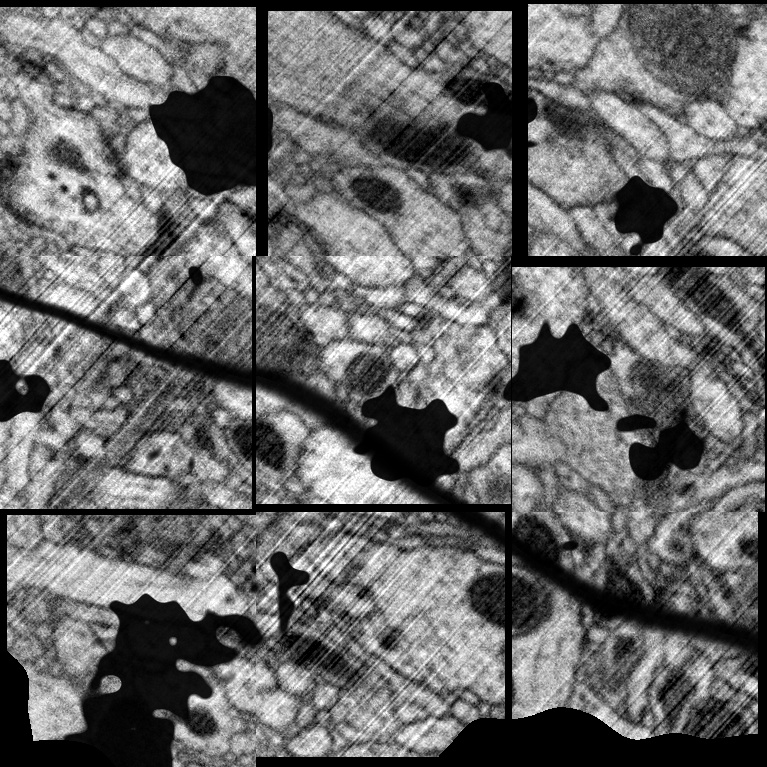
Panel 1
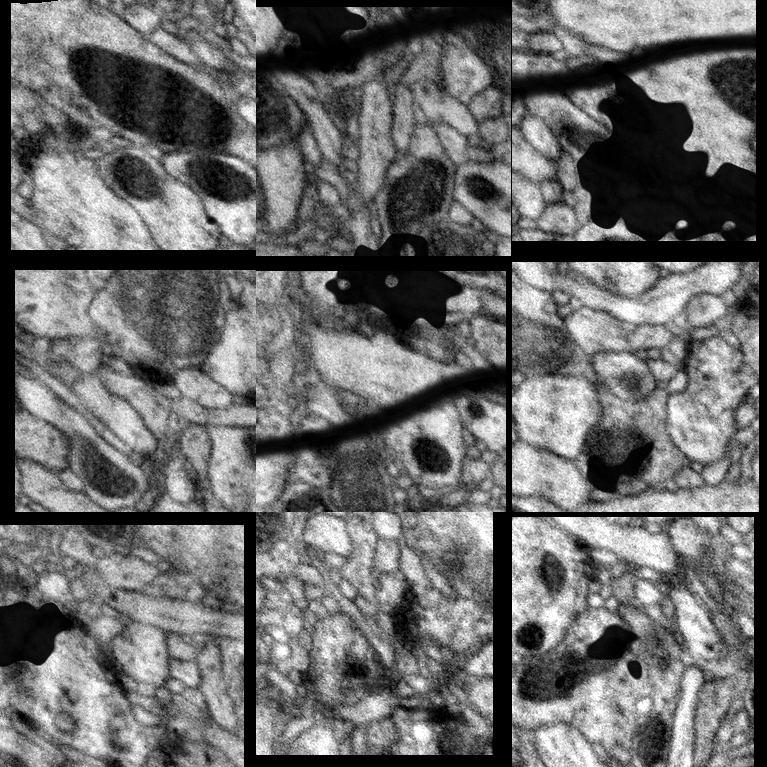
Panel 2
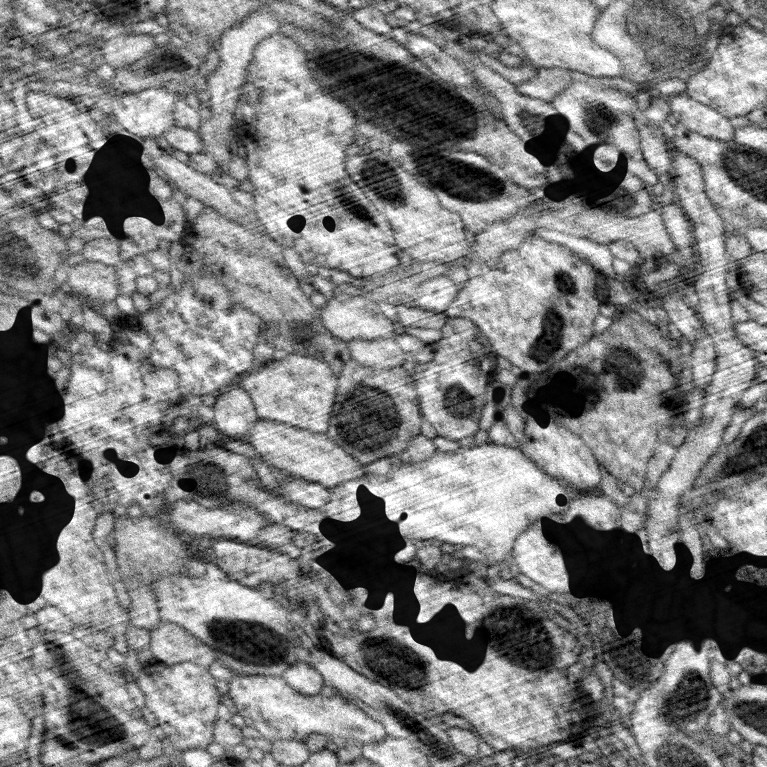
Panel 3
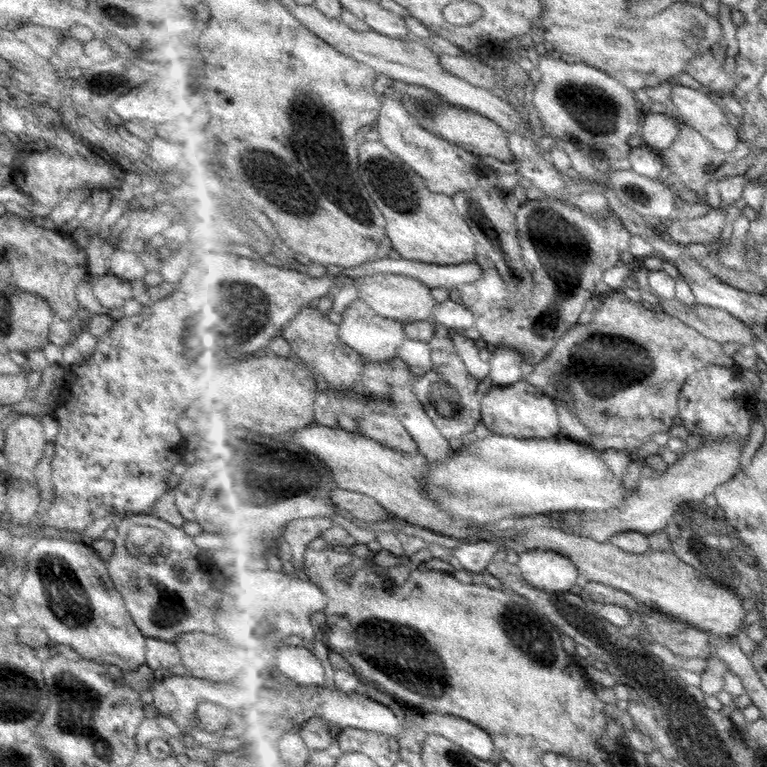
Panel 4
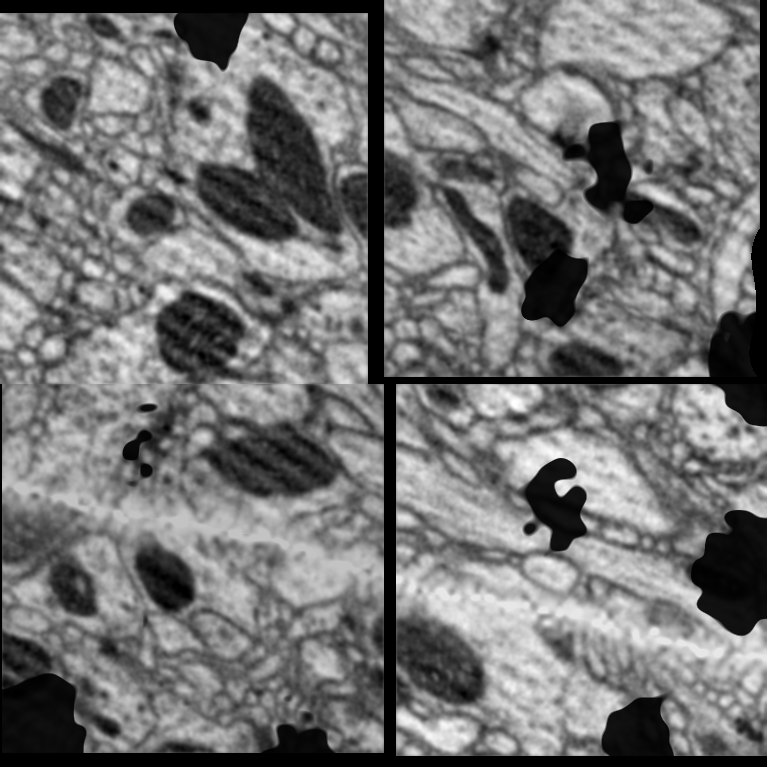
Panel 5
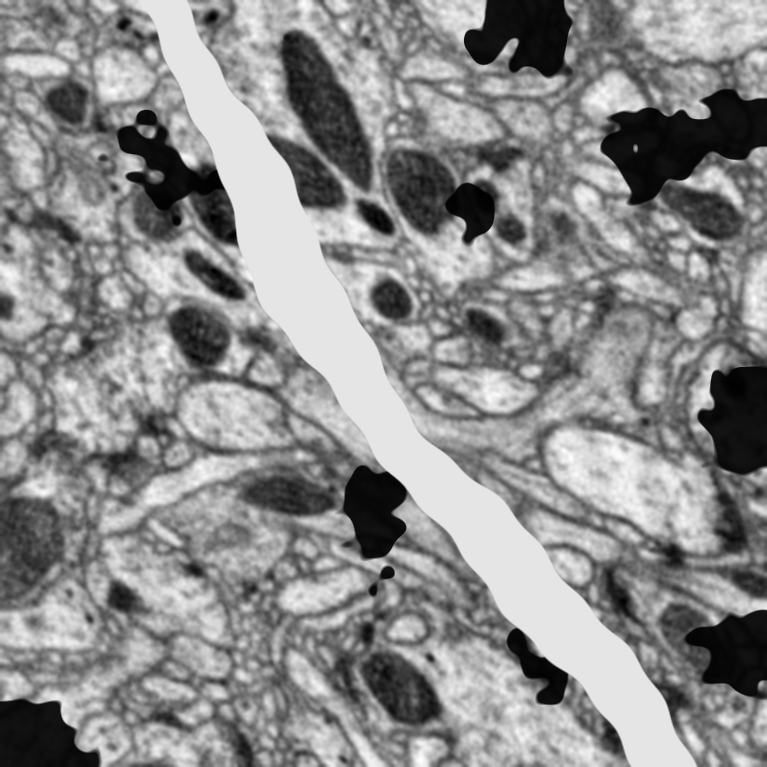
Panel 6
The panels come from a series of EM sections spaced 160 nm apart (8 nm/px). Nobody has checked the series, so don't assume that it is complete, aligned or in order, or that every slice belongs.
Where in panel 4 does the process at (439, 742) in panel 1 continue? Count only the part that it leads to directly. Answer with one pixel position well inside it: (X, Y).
(384, 749)

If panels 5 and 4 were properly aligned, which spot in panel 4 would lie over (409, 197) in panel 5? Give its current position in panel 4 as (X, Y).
(425, 197)

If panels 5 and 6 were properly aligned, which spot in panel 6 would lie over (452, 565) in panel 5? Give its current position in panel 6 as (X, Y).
(425, 592)

